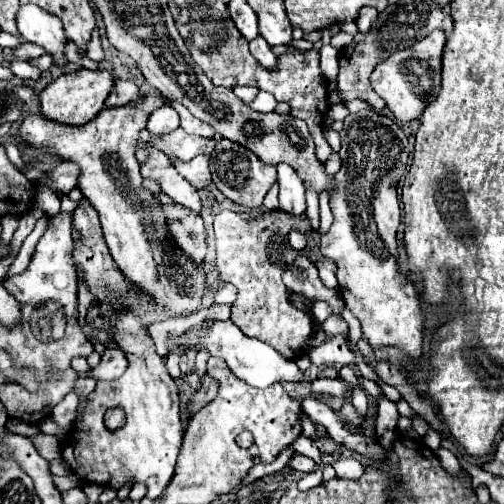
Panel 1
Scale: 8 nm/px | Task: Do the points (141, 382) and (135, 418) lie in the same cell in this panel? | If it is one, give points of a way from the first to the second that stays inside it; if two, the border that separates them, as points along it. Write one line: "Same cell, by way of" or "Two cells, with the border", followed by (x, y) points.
Same cell, by way of (137, 400)

